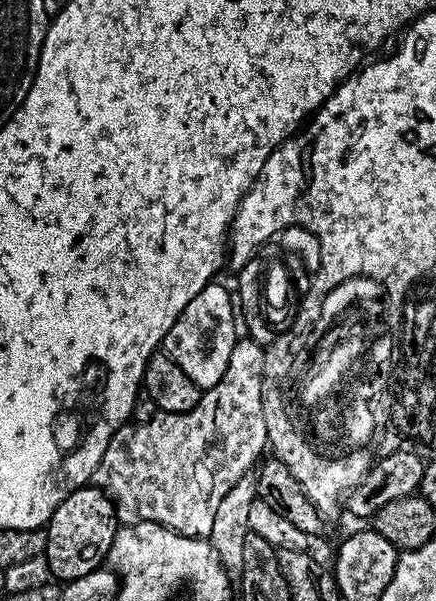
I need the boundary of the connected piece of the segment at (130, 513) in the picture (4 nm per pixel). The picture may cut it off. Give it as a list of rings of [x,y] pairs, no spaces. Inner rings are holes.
[[[235,340],[232,358],[228,358],[228,366],[220,382],[203,391],[196,407],[187,412],[159,412],[152,422],[143,424],[127,422],[116,430],[116,434],[112,434],[108,450],[104,450],[104,458],[100,458],[100,466],[96,466],[92,484],[114,504],[119,525],[152,522],[182,536],[209,537],[216,509],[224,494],[228,494],[228,490],[232,490],[232,486],[236,486],[236,482],[240,482],[240,478],[263,459],[262,451],[268,448],[266,411],[261,396],[266,351],[255,340]]]

